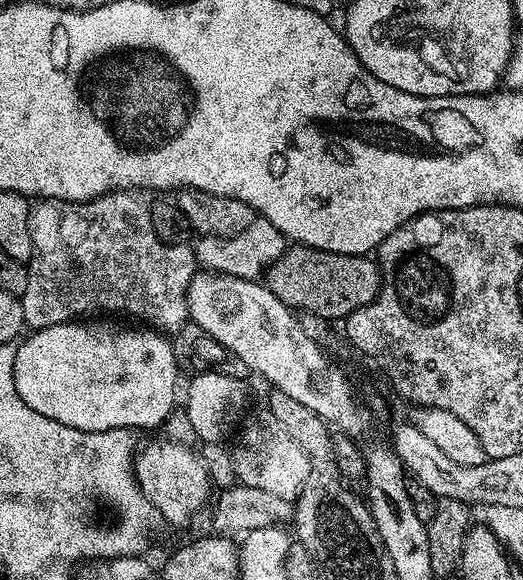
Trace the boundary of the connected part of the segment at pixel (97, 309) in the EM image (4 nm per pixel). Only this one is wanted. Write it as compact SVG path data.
M114 190L110 194L103 194L101 198L95 198L89 202L67 202L66 200L54 200L53 198L45 198L37 201L30 210L30 236L34 240L34 252L32 253L32 261L27 263L28 268L28 283L26 284L26 292L19 295L20 303L22 304L22 312L24 313L24 325L29 331L40 329L48 329L52 325L66 325L75 323L77 320L83 319L85 316L100 316L104 314L129 314L137 323L143 324L145 327L151 328L157 332L175 332L182 329L190 320L188 317L188 289L190 288L190 280L198 273L198 263L196 261L196 252L191 245L168 245L159 239L155 234L154 224L151 223L151 208L147 201L144 202L145 195L134 190Z

